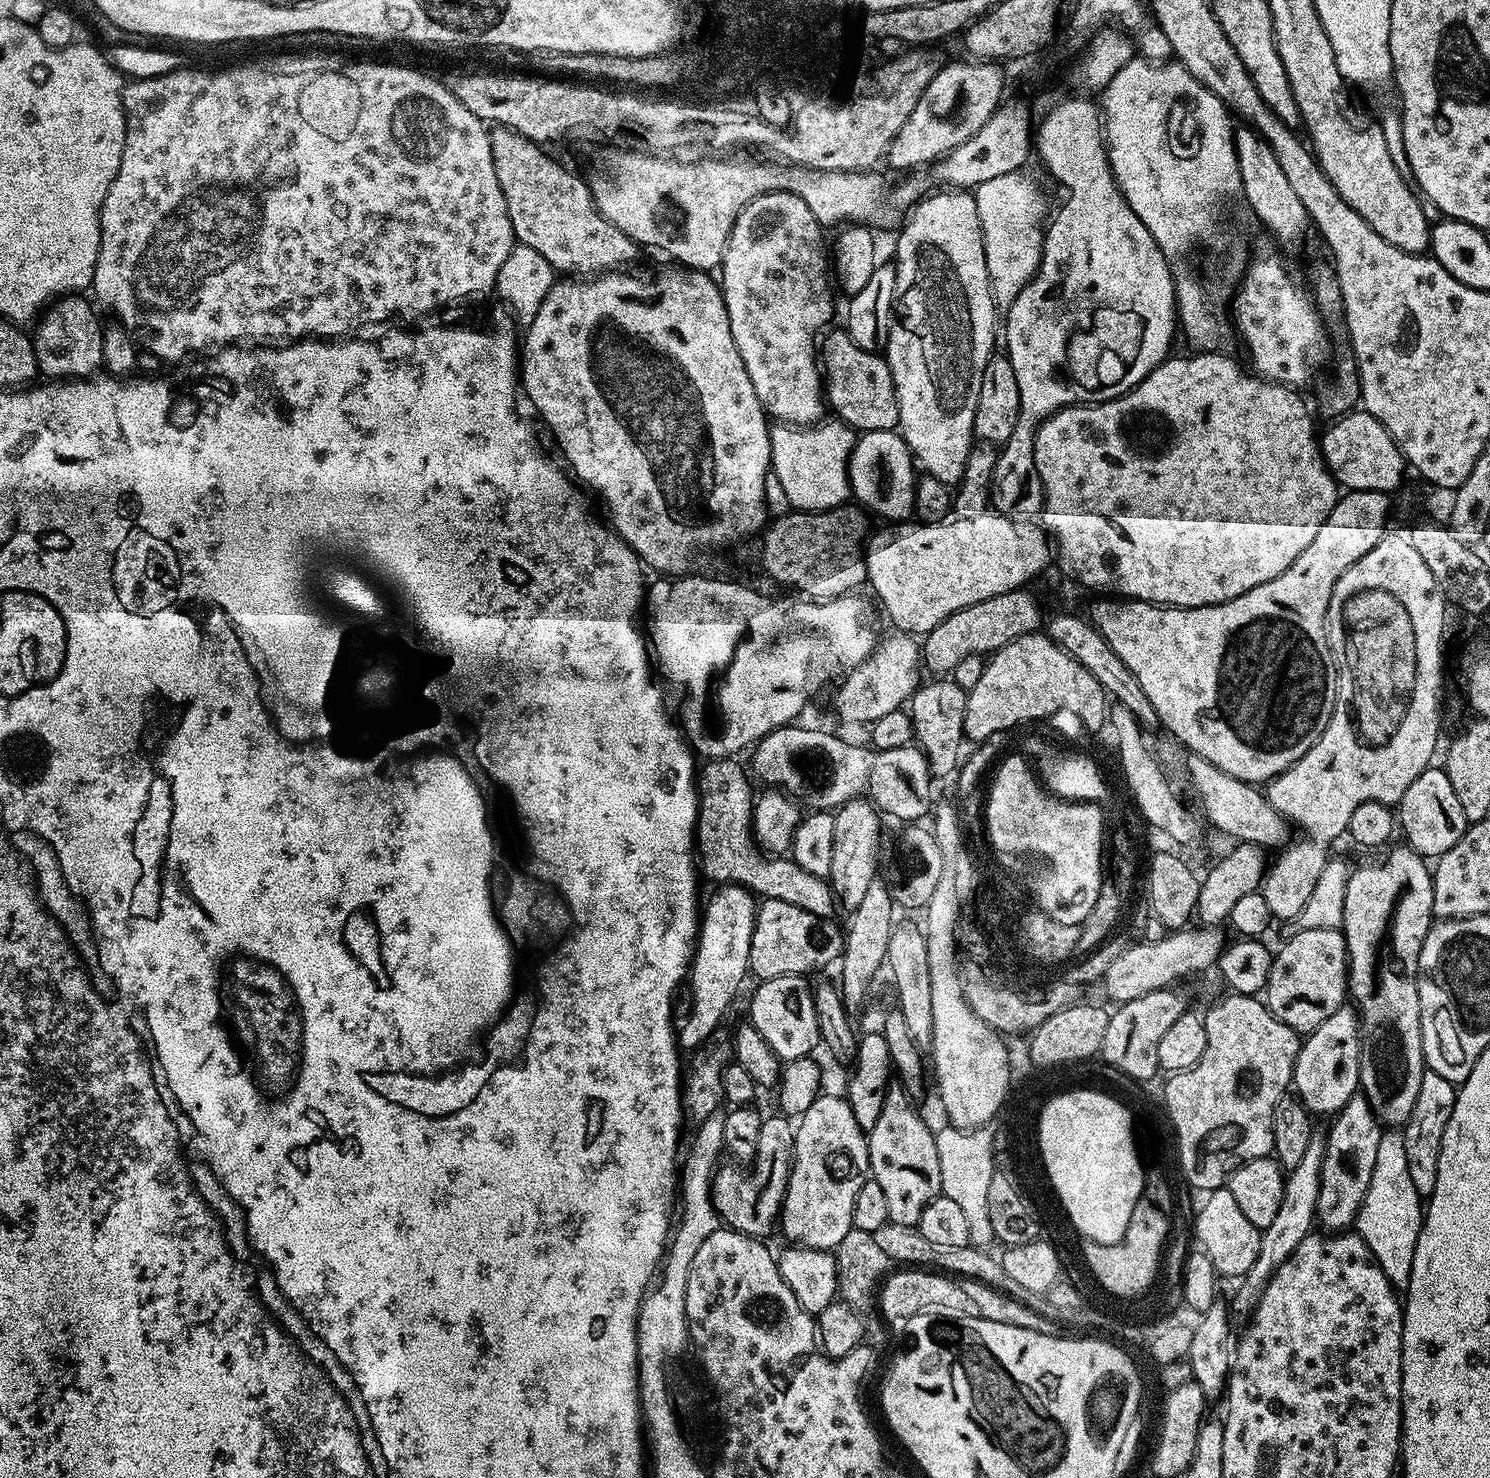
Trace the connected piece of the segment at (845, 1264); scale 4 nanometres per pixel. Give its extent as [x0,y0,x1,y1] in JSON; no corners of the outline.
[834,1228,894,1349]

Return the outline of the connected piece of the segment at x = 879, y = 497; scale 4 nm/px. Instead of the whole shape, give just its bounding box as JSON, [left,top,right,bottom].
[848,430,918,522]

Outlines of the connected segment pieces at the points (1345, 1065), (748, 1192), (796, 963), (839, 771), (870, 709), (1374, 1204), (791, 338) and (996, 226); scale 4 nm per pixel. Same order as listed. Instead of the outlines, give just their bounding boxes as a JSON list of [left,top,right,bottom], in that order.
[[1291,1007,1360,1117],[712,1114,795,1239],[748,900,845,981],[751,725,870,811],[836,631,922,725],[1354,1130,1422,1290],[722,192,832,426],[974,170,1050,310]]

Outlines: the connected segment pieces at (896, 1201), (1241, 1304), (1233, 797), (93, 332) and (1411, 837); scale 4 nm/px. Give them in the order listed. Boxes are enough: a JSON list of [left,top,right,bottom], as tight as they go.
[[867,1082,941,1227],[1230,1135,1326,1313],[1184,754,1289,850],[34,294,105,378],[1398,766,1469,858]]

